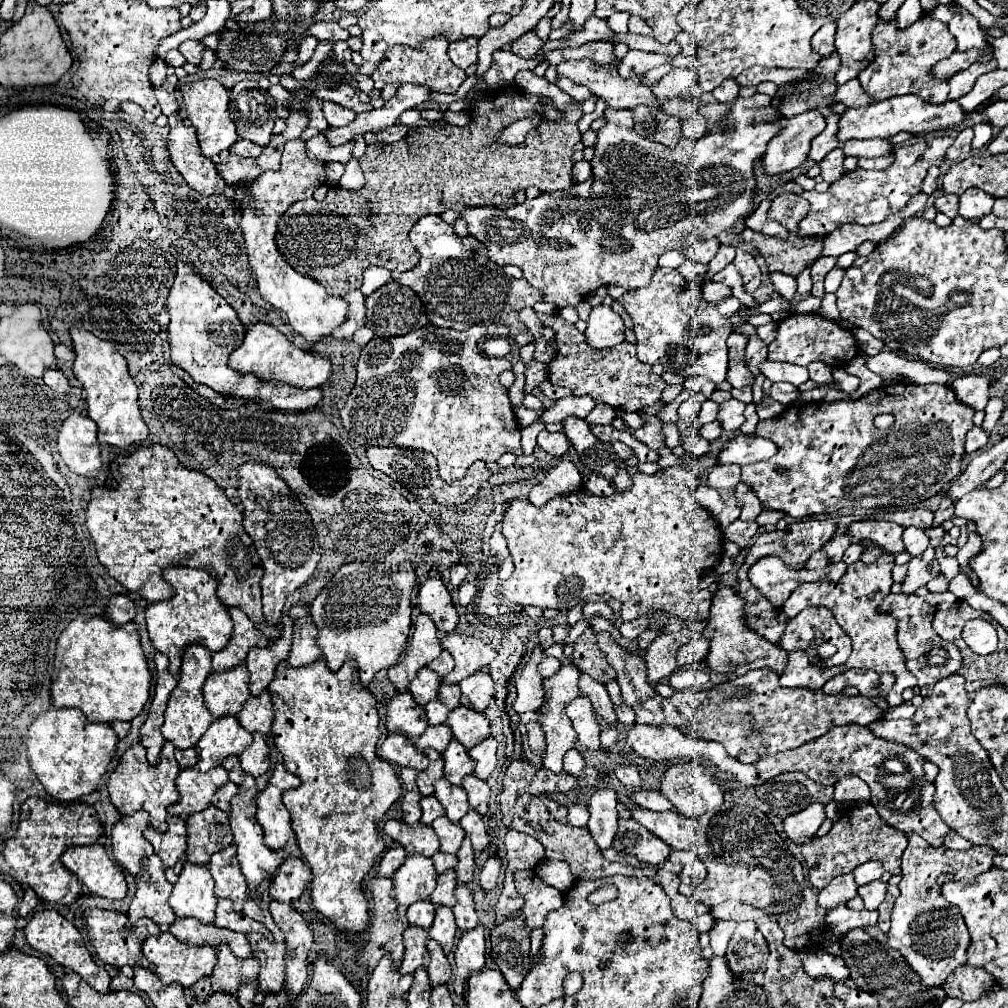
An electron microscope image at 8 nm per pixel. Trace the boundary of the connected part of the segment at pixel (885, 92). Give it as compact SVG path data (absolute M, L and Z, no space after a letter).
M923 15L911 27L899 31L895 23L879 23L873 31L873 45L877 47L875 61L859 73L863 91L875 99L889 99L895 95L919 95L927 103L943 103L949 93L947 81L931 79L929 71L939 61L953 53L957 47L955 37L949 33L947 25Z

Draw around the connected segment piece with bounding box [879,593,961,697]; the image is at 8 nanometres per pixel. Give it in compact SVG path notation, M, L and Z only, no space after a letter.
M889 593L887 599L881 603L879 613L889 613L899 621L899 625L897 625L897 641L899 641L899 647L901 647L901 651L905 655L907 669L917 677L917 687L919 687L921 697L931 695L933 685L937 681L941 681L941 677L949 677L961 667L961 653L955 647L955 643L941 639L933 631L931 621L933 621L933 615L935 615L935 607L931 607L923 597Z

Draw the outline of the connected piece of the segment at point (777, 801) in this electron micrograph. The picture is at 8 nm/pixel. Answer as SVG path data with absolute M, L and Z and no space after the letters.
M783 773L757 787L757 797L769 803L777 817L785 819L815 801L825 805L831 803L833 787L809 785L809 779L803 773Z

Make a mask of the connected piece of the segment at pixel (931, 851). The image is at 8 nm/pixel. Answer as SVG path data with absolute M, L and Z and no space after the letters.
M907 835L909 845L903 853L901 865L901 895L895 901L891 915L891 929L887 933L889 947L899 949L907 963L919 973L925 985L943 985L947 975L965 963L971 943L969 931L959 909L947 903L941 895L941 885L949 879L973 881L977 875L993 865L995 851L991 847L971 847L967 851L953 851L947 847L931 847L919 835Z

